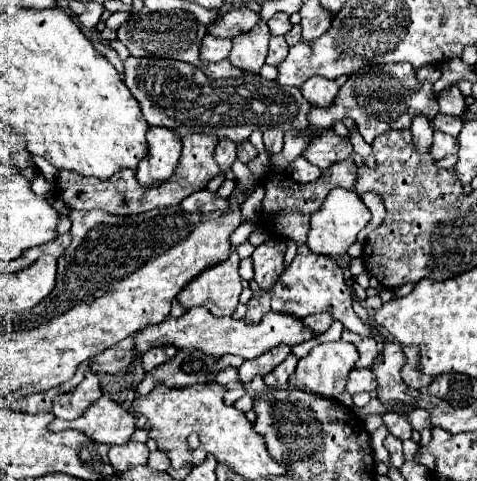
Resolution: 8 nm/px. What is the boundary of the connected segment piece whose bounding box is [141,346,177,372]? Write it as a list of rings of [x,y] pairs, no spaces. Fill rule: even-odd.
[[[167,346],[167,348],[153,348],[153,350],[147,350],[147,352],[141,356],[141,362],[143,362],[145,372],[151,372],[153,368],[165,364],[165,362],[171,360],[175,354],[177,354],[177,350],[173,350],[171,346]]]

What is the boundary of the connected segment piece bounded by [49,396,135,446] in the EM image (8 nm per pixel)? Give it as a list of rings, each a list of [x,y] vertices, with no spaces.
[[[101,396],[79,418],[69,422],[55,418],[49,424],[49,430],[55,430],[55,432],[67,430],[67,428],[75,428],[101,444],[109,444],[109,446],[127,444],[131,434],[135,432],[135,418],[111,398]]]

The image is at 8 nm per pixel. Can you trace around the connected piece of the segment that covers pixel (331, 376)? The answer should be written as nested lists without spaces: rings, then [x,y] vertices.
[[[337,340],[337,342],[317,344],[305,358],[301,358],[297,362],[297,368],[295,368],[293,376],[289,378],[289,382],[299,386],[299,388],[307,388],[313,394],[319,394],[323,398],[337,398],[345,390],[347,376],[349,376],[351,368],[355,366],[357,358],[359,358],[357,348],[353,344],[349,344],[349,342]]]

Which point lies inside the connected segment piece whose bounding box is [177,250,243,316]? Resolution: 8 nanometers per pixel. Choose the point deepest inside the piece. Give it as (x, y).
(218, 289)

